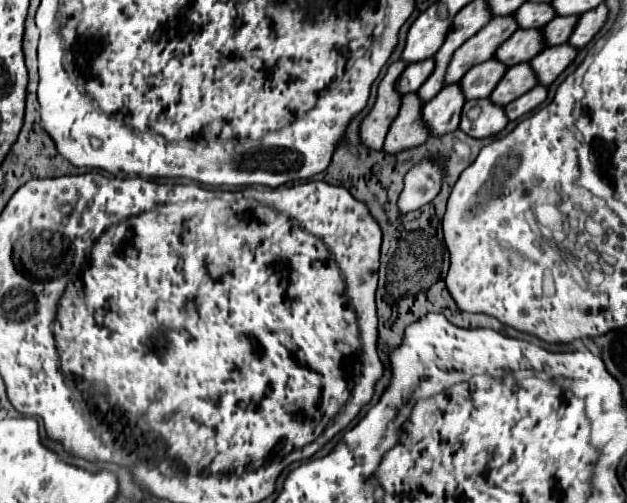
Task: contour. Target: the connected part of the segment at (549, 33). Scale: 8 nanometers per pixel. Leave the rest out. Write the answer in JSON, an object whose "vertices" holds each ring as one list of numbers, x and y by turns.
{"vertices":[[555,16,551,22,547,22,547,26,541,28,545,46,565,44,573,32,575,22,577,22,577,16]]}

